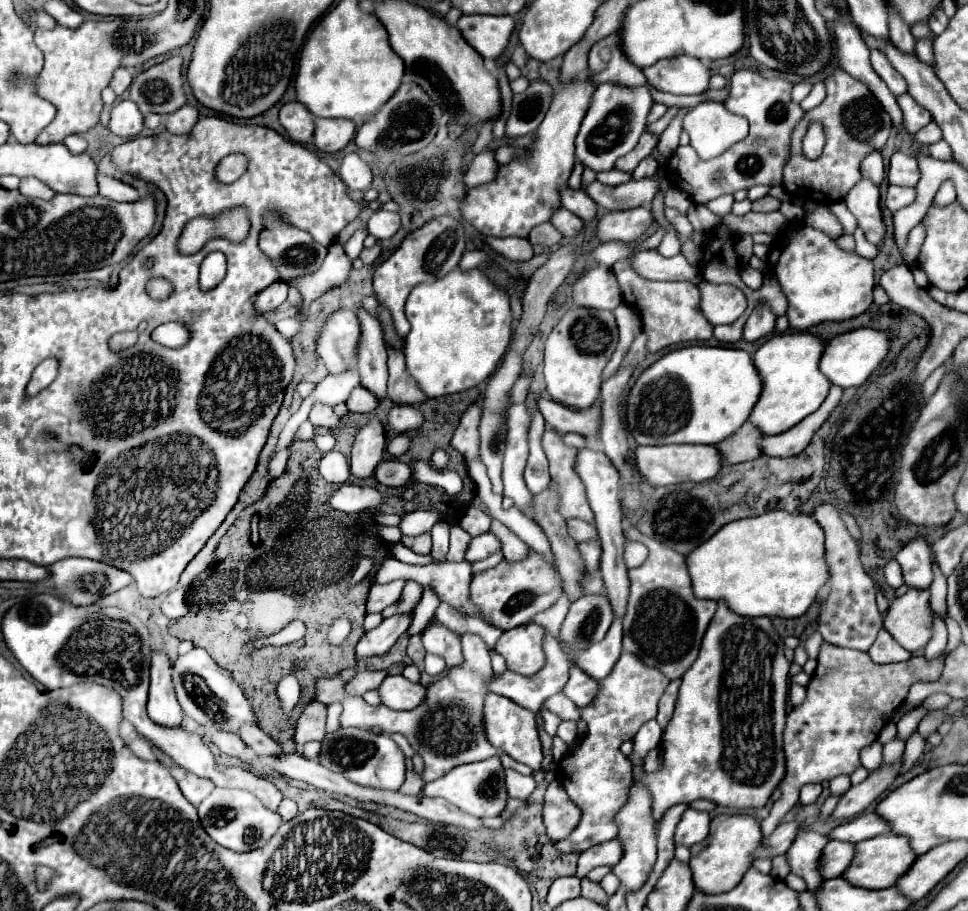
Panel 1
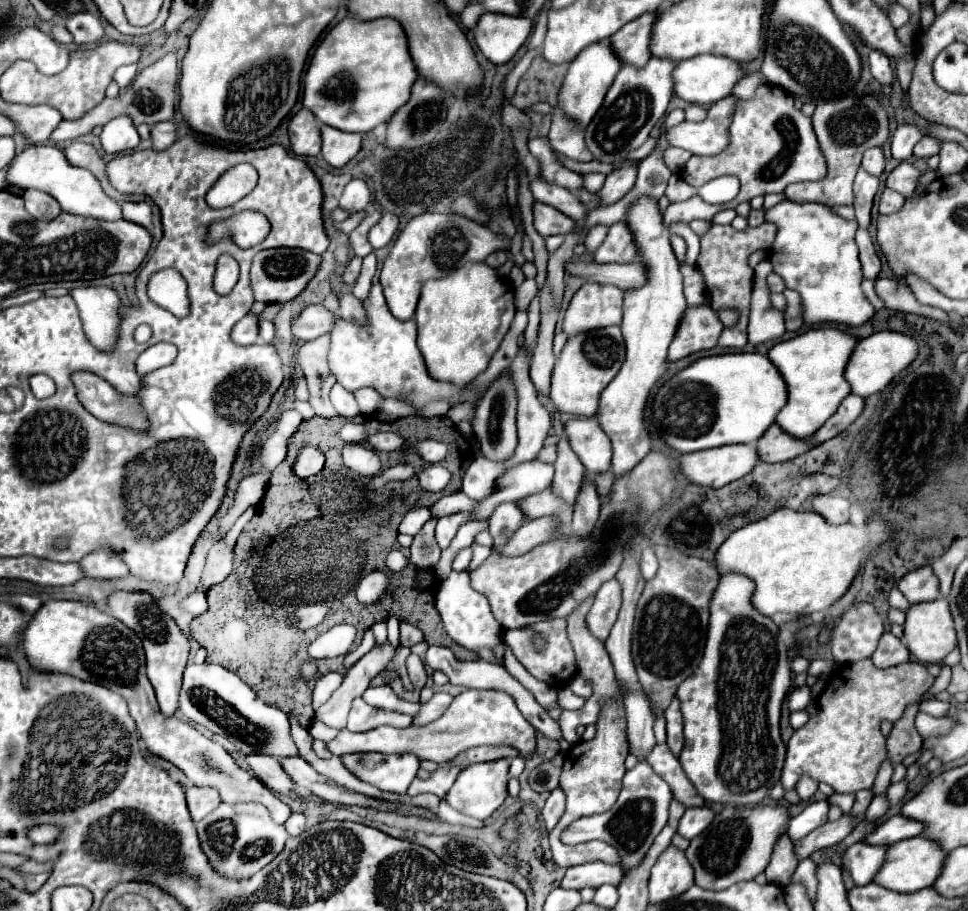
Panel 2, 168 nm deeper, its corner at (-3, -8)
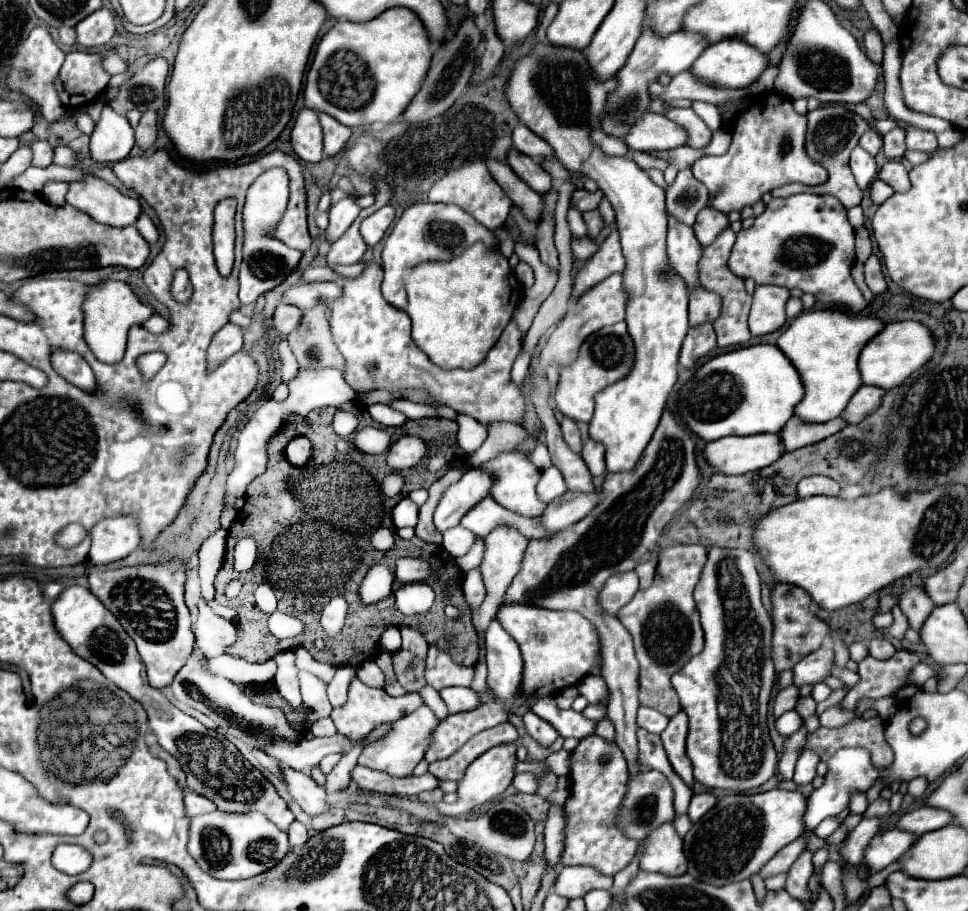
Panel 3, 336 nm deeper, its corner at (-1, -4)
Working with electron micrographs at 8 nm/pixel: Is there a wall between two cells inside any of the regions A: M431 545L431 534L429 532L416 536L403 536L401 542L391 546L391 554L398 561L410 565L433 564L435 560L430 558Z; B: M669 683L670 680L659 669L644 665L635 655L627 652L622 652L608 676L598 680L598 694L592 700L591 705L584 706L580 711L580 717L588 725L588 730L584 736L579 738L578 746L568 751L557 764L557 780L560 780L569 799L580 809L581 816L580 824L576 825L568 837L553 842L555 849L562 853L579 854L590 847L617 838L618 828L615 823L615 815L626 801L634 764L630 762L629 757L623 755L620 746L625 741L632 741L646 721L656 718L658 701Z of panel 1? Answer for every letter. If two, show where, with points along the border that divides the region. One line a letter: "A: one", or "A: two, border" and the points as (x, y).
A: two, border (401, 541), (413, 551), (429, 555)
B: one

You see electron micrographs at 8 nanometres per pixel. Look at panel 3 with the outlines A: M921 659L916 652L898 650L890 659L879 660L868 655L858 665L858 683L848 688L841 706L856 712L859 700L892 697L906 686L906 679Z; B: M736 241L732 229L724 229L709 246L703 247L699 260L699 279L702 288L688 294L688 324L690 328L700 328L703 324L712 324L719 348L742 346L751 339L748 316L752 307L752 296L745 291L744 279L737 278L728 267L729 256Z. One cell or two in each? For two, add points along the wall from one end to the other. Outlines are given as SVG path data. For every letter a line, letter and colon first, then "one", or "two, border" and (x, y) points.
A: one
B: two, border (702, 288), (715, 292), (721, 300), (719, 315), (711, 323)

